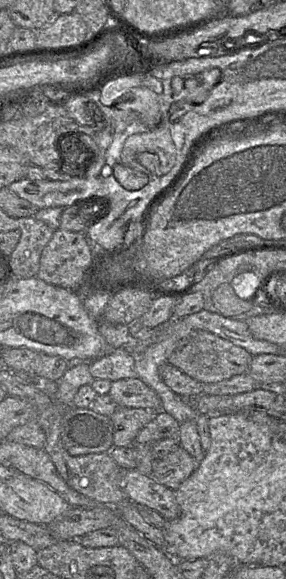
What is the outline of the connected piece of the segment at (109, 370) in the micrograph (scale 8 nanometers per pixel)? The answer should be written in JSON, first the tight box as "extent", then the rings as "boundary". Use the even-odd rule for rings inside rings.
{"extent":[90,348,136,382],"boundary":[[[118,348],[111,353],[90,362],[93,379],[106,379],[111,382],[136,377],[134,355],[126,348]]]}

